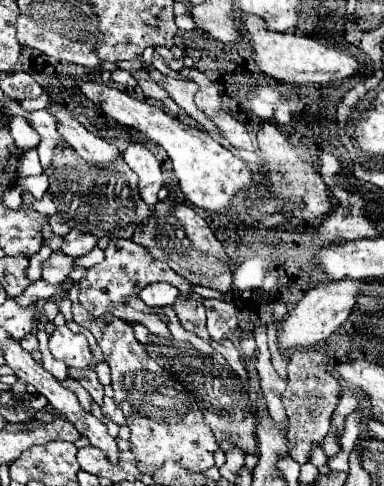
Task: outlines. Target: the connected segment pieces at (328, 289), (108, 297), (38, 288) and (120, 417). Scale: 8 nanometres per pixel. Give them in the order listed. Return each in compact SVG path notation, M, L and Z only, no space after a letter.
M330 280L320 282L314 288L306 290L304 298L296 304L296 308L290 310L288 318L282 324L282 334L278 336L280 350L296 350L296 348L308 348L316 342L328 338L340 324L344 324L356 304L356 294L366 286L366 280Z
M114 238L110 242L110 246L104 250L106 258L102 264L96 264L88 270L86 278L82 278L78 282L80 288L80 304L94 316L98 314L106 314L112 308L118 308L124 304L124 298L130 296L138 296L142 288L154 284L154 282L168 282L174 288L178 288L178 300L188 300L192 294L192 284L178 276L166 262L156 260L150 252L146 252L146 248L142 248L142 244L132 242L130 238Z
M40 278L40 280L36 280L34 284L30 284L22 292L22 296L18 298L18 302L22 306L28 306L34 300L46 300L46 298L52 298L52 296L56 296L60 292L62 292L62 286L48 286L48 282L44 278Z
M104 398L102 412L104 412L104 416L108 416L110 420L114 420L118 426L124 426L124 424L126 424L122 410L118 410L118 406L114 404L114 400L112 400L112 398Z

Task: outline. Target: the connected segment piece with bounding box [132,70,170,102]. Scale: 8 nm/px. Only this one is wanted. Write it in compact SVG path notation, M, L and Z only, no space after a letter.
M138 70L138 72L132 72L132 74L138 78L138 86L144 90L146 98L158 100L158 102L164 102L166 98L170 98L170 94L168 94L162 86L158 86L158 84L150 78L150 74L148 74L146 70Z

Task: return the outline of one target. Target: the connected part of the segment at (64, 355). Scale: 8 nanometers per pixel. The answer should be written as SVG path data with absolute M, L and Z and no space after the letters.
M60 326L50 336L50 352L56 360L62 360L68 368L84 370L92 364L92 352L82 334L74 334L68 326Z

